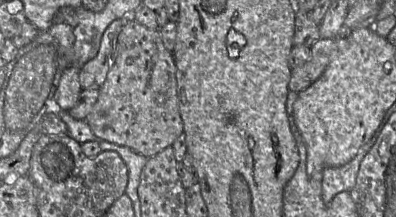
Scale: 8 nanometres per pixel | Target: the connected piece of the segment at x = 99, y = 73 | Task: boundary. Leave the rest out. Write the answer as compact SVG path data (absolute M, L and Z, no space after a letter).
M116 19L104 31L98 54L86 62L79 74L79 82L83 89L100 88L113 65L118 36L128 19Z

